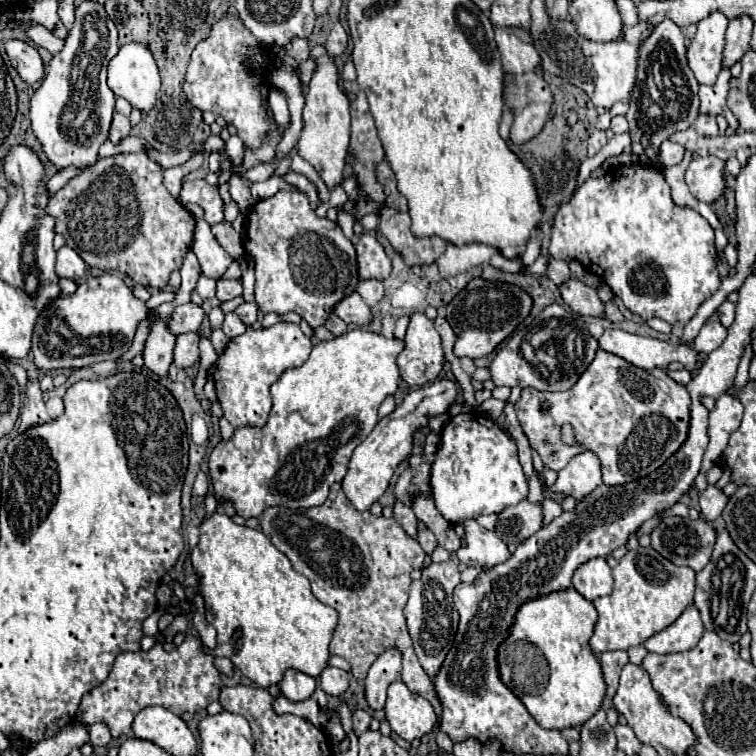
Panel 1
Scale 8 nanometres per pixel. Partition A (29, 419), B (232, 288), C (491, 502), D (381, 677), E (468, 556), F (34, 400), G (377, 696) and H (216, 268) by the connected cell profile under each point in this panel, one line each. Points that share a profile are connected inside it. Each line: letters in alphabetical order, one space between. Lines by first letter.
A F
B
C
D G
E
H

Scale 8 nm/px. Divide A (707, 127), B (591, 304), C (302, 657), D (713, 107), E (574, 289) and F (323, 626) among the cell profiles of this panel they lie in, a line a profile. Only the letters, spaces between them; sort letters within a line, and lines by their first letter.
A
B E
C F
D

